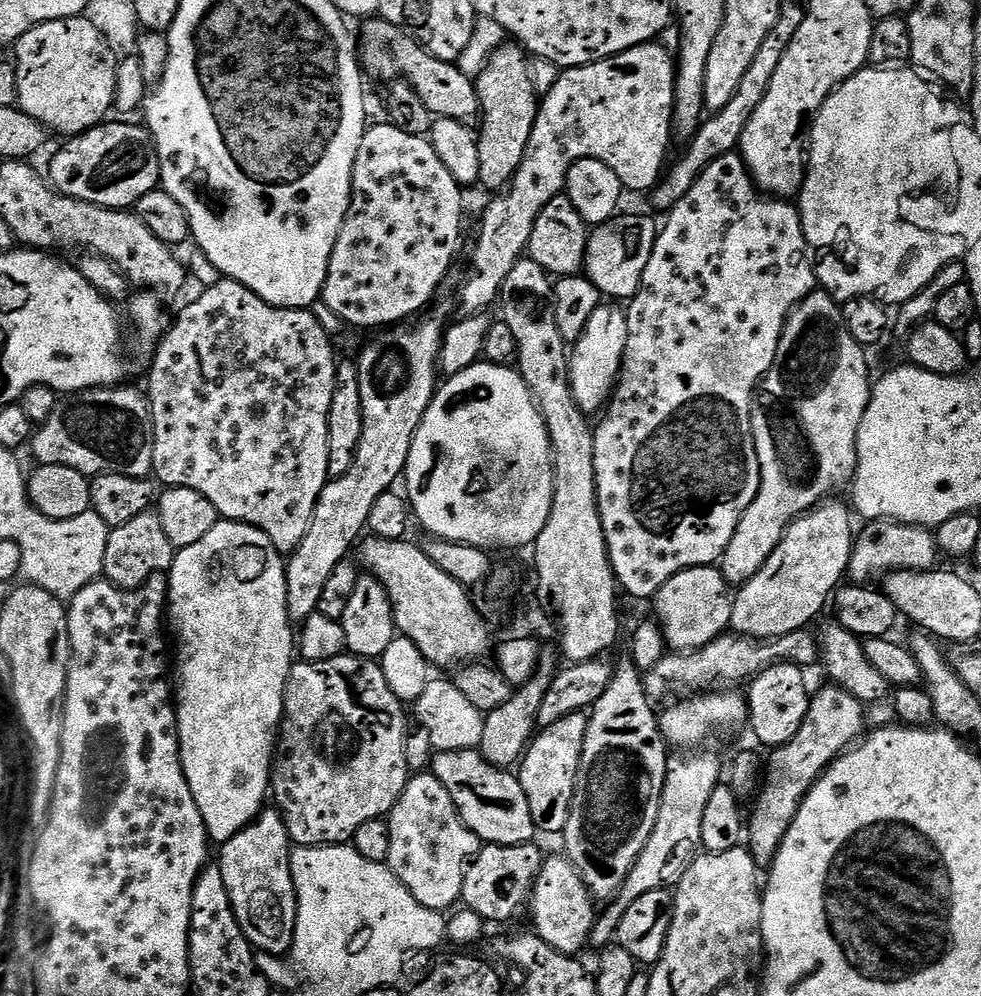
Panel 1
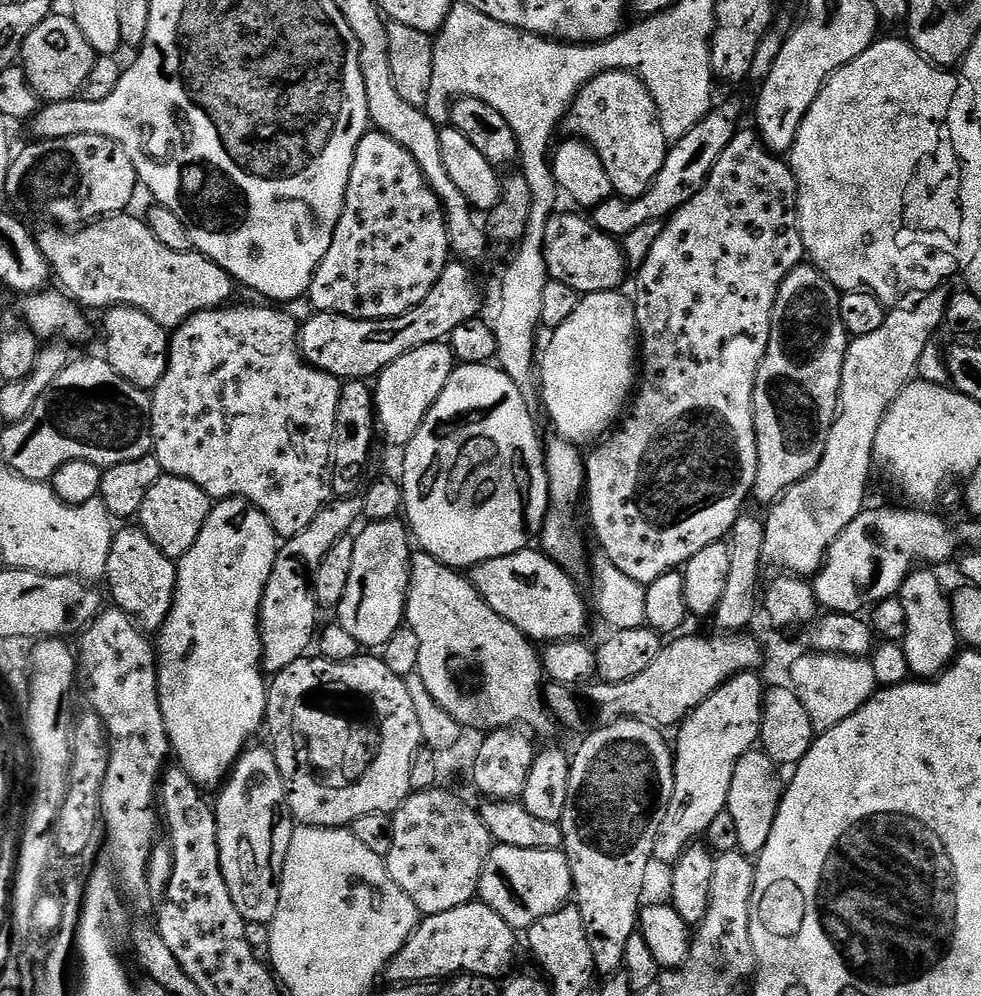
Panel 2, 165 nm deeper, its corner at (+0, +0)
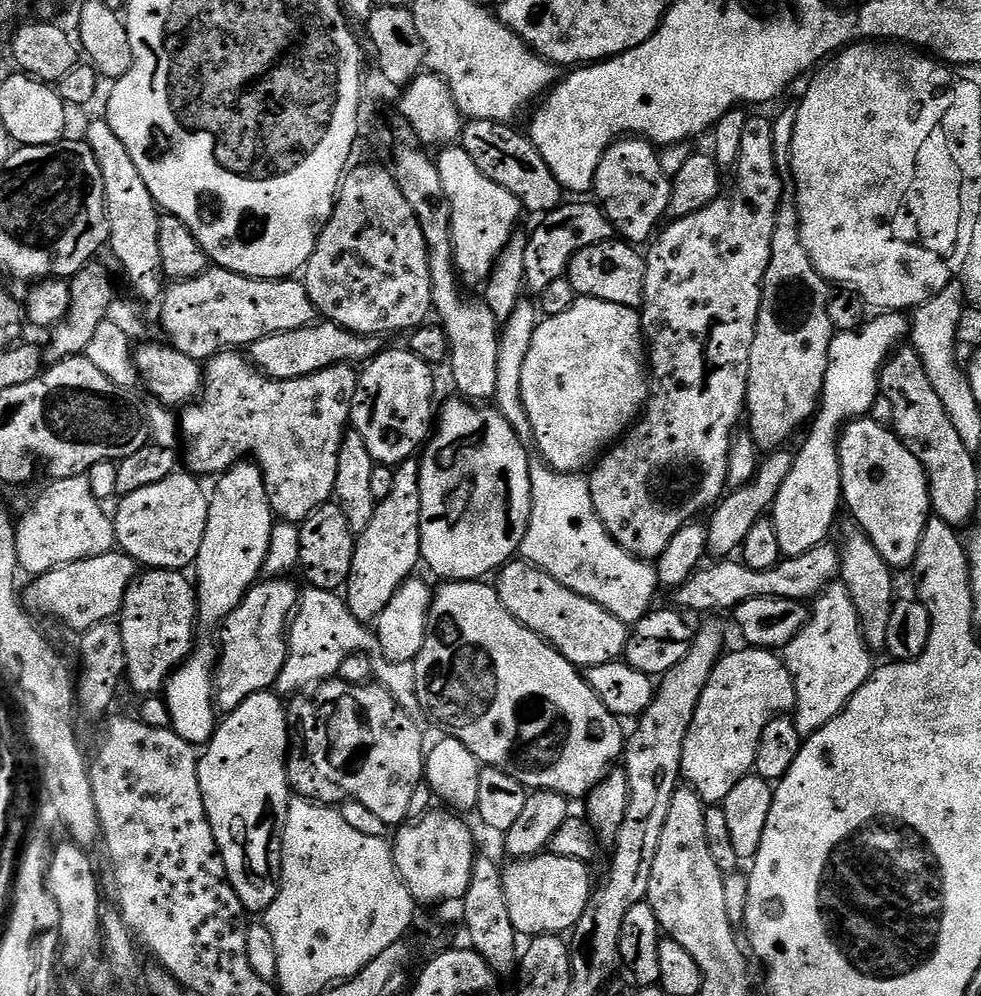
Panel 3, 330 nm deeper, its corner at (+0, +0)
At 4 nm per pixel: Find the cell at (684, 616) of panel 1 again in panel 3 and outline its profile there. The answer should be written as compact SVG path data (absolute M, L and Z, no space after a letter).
M788 450L769 452L763 457L758 470L746 486L731 489L711 509L712 521L707 521L708 547L707 555L712 558L728 558L733 555L732 551L739 549L744 543L746 534L750 534L753 526L775 505L778 490L782 490L782 482L786 482L786 474L790 474L794 456Z

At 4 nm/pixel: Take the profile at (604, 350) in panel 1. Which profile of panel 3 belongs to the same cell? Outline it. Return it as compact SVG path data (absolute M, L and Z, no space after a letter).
M581 296L573 302L570 310L566 310L566 314L550 316L537 323L534 330L534 342L530 342L530 350L526 350L526 362L522 366L522 402L526 406L526 414L530 414L530 426L534 426L535 448L540 452L541 458L555 472L583 473L584 467L587 469L609 445L619 441L632 427L648 403L649 391L650 380L646 375L646 341L640 327L640 312L637 309L618 306L614 302L602 302L589 296Z

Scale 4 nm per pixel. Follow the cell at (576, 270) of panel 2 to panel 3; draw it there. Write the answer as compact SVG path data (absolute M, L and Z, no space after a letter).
M613 238L583 248L568 263L566 278L574 286L577 297L589 296L602 302L614 302L618 306L639 309L644 302L644 283L646 282L646 260L640 256L633 245Z

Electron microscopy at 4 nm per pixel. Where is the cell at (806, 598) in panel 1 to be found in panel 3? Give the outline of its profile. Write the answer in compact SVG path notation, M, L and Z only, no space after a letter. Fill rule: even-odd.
M884 310L879 314L876 314L876 317L869 319L867 322L860 325L860 327L855 328L854 330L850 330L849 332L836 332L832 337L832 341L830 342L830 354L828 355L828 365L826 366L826 378L824 379L824 389L822 390L822 394L820 395L820 402L818 405L818 411L811 421L810 427L807 429L808 437L804 440L804 449L799 453L798 451L795 453L792 465L790 466L790 474L786 474L786 482L782 482L782 490L778 490L778 494L776 495L776 503L774 511L771 513L770 519L772 521L772 525L774 526L774 530L778 533L778 546L780 547L781 553L785 557L789 556L801 556L802 554L806 554L810 550L814 550L815 548L820 547L821 544L825 543L829 539L828 536L828 528L824 525L824 520L828 524L832 524L836 520L836 516L834 511L837 509L840 510L842 506L842 478L840 477L840 434L845 424L851 422L851 420L859 420L861 418L867 417L869 415L868 412L872 407L875 406L876 400L878 401L878 397L880 396L880 371L884 369L884 363L888 360L888 357L892 355L893 352L896 351L898 345L901 342L907 341L904 340L909 339L910 336L910 320L907 315L903 311L900 310ZM900 340L900 341L899 341ZM812 428L812 429L811 429ZM820 508L829 508L830 511L825 514ZM776 512L776 513L775 513Z

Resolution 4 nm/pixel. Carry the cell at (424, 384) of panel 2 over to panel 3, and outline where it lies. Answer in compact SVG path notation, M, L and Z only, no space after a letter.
M407 347L382 350L363 365L352 399L351 427L362 434L370 458L377 464L399 466L425 447L434 428L432 399L436 396L433 365L422 362Z

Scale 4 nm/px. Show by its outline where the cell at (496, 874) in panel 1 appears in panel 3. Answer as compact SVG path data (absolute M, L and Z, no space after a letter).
M551 854L516 858L511 863L509 868L503 869L503 874L506 906L510 910L510 922L514 922L514 930L524 938L571 933L587 910L594 891L592 876L588 873L589 865L578 862L574 858L562 858Z

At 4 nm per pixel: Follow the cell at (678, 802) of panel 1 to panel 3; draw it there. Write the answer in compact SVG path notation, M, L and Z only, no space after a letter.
M742 648L741 652L729 651L720 657L716 669L710 674L710 682L706 682L700 696L698 710L694 714L682 750L680 770L683 779L687 787L697 792L705 802L723 802L735 784L755 769L762 730L766 730L766 726L775 716L791 713L796 706L794 678L783 659L775 651L766 648Z

